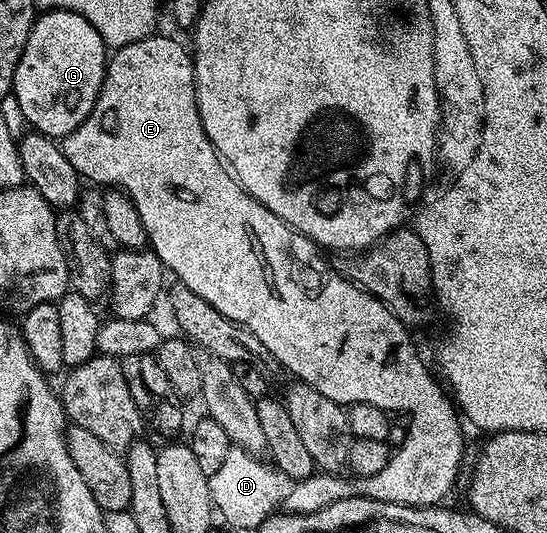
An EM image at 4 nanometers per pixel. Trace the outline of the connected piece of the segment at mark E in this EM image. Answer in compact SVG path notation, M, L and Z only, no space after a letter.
M151 35L136 43L119 44L109 54L99 97L96 99L91 113L75 130L61 138L60 144L64 155L68 155L68 163L72 163L72 167L76 167L79 178L98 187L113 187L115 190L125 193L136 207L136 211L140 215L140 223L144 223L149 248L162 261L164 269L171 274L174 272L179 277L177 280L181 284L188 286L196 295L200 295L200 299L204 299L204 303L210 303L216 311L220 311L220 315L224 315L235 325L243 325L245 329L252 331L252 335L256 335L256 339L260 339L260 343L264 343L264 347L268 347L271 358L275 362L279 361L291 373L291 378L303 381L308 387L320 391L320 395L328 395L328 399L332 399L337 405L343 407L349 407L356 403L372 403L372 407L380 407L391 415L407 413L410 416L410 421L408 420L406 425L405 439L387 456L385 467L376 471L376 475L349 479L350 481L328 479L322 485L310 485L310 493L347 493L350 497L367 497L380 503L396 503L404 507L424 507L445 502L442 500L449 495L450 488L453 487L454 480L458 477L458 468L462 465L463 422L460 420L459 410L456 408L451 394L444 388L443 382L437 376L434 378L430 374L429 367L422 362L422 357L418 354L413 339L410 338L411 330L403 325L402 321L384 302L373 297L362 286L355 285L349 276L342 274L341 277L326 262L327 254L319 246L315 245L313 241L309 241L304 234L295 231L288 223L284 223L284 219L272 215L272 211L268 211L268 207L264 207L256 199L252 199L252 195L245 193L241 185L235 181L234 174L230 172L218 152L212 147L208 135L204 135L204 123L200 123L200 111L194 90L194 58L191 50L187 46L185 49L174 37L158 36Z

